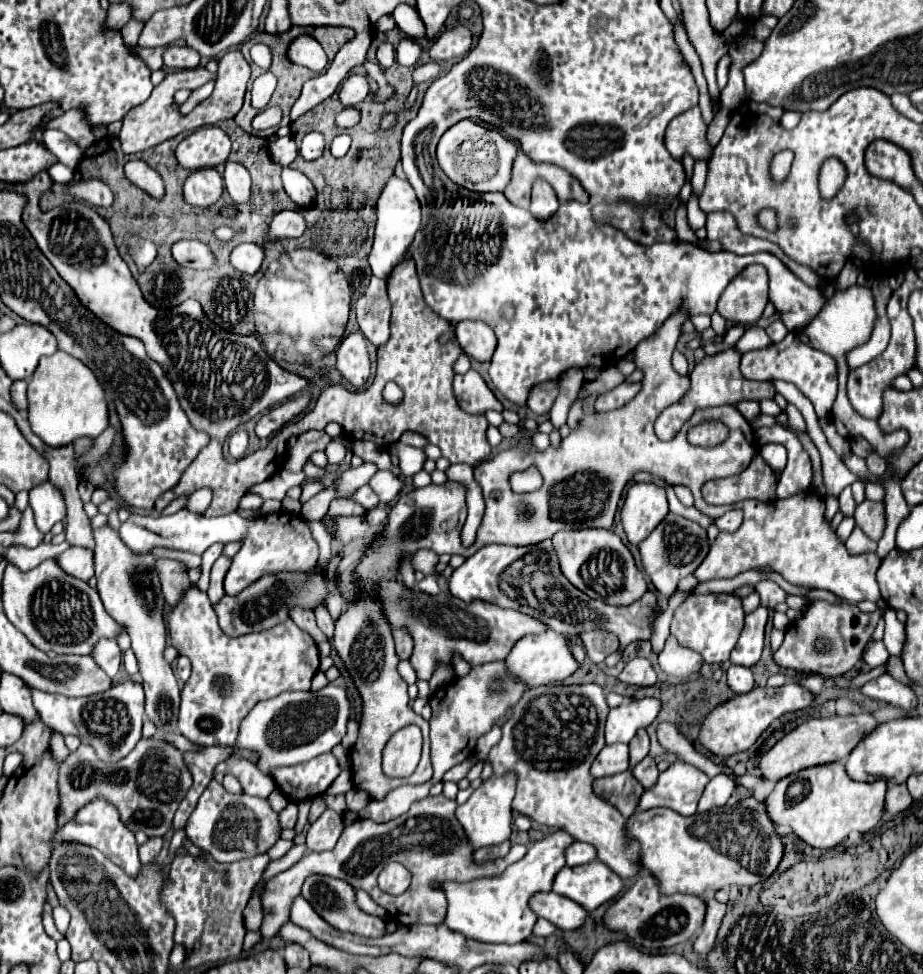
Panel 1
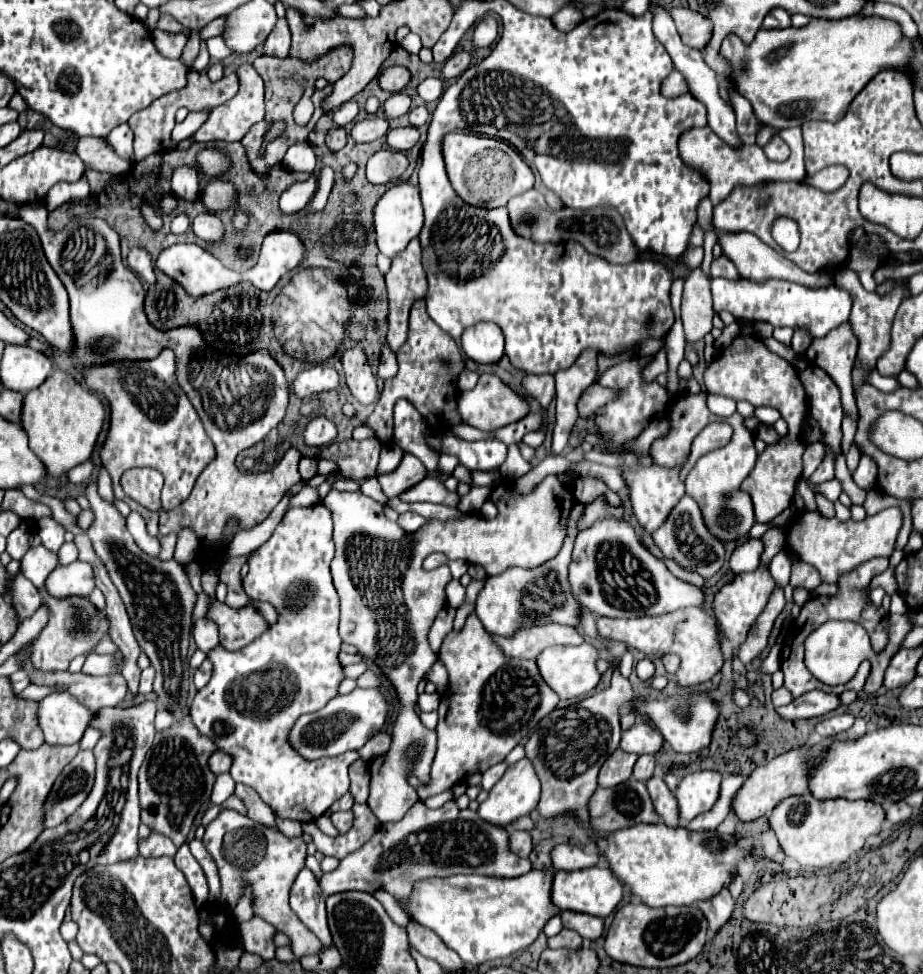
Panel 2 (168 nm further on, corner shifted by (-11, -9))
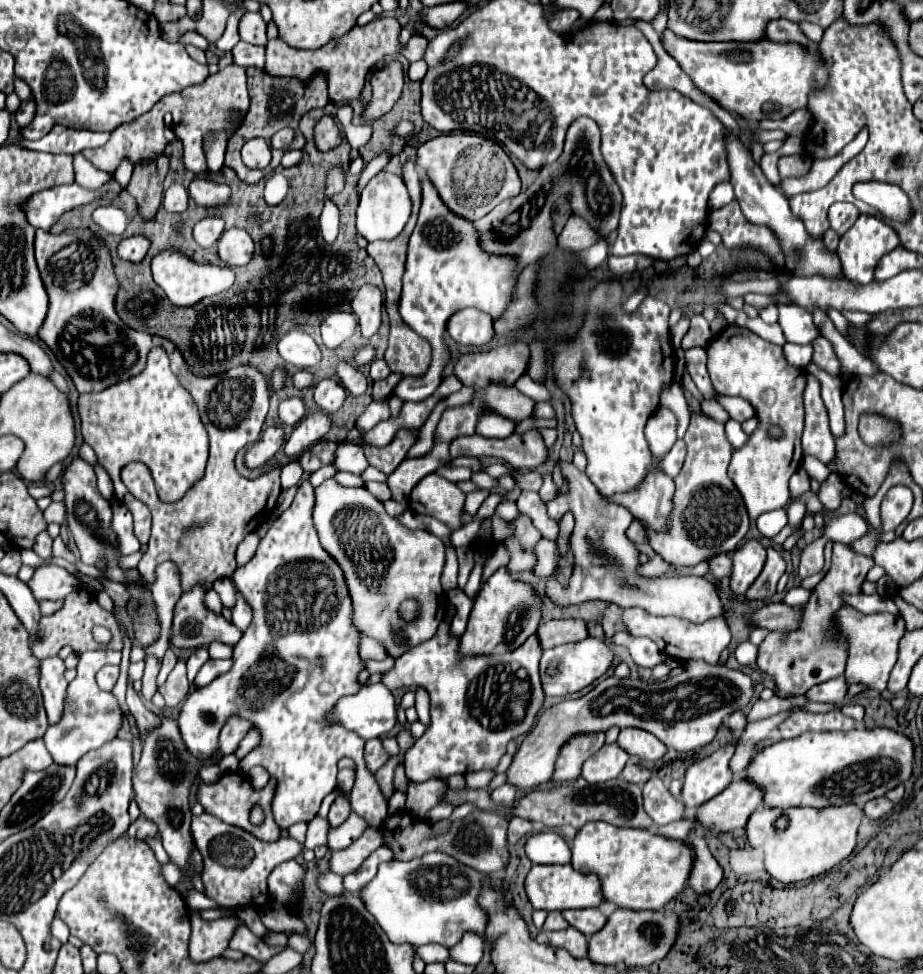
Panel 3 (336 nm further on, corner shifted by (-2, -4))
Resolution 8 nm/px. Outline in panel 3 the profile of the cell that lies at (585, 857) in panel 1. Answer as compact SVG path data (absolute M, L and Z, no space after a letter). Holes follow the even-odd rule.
M540 832L528 838L526 854L532 864L568 864L570 846L556 832Z

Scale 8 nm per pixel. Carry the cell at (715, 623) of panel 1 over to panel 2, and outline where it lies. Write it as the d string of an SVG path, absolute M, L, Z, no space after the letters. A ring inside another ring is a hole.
M759 563L759 567L751 573L735 575L731 583L721 587L721 591L715 597L713 609L715 609L719 629L721 629L725 659L729 659L735 653L735 649L739 647L739 643L745 639L747 631L751 629L751 623L759 617L759 613L763 611L763 605L767 605L767 597L771 595L773 587L775 587L775 579L771 577L767 563Z

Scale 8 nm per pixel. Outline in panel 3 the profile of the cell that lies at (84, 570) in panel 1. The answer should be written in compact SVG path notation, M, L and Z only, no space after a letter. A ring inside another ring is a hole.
M42 566L36 568L32 580L28 582L36 600L64 600L70 592L80 588L80 582L62 566Z

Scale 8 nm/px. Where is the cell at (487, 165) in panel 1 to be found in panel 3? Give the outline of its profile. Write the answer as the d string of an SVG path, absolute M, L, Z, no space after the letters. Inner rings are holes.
M460 132L430 138L418 148L416 164L428 174L446 206L470 220L486 216L496 204L520 192L520 176L510 156L496 140L488 140L478 134Z

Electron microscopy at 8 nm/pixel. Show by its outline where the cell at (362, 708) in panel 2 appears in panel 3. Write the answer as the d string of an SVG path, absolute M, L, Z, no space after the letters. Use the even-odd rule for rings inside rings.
M378 682L372 686L360 688L360 692L354 696L342 696L342 700L338 700L338 704L328 712L324 722L326 722L326 726L340 724L342 728L356 732L364 740L380 738L380 736L388 734L396 724L396 702L394 702L392 692L384 684Z

